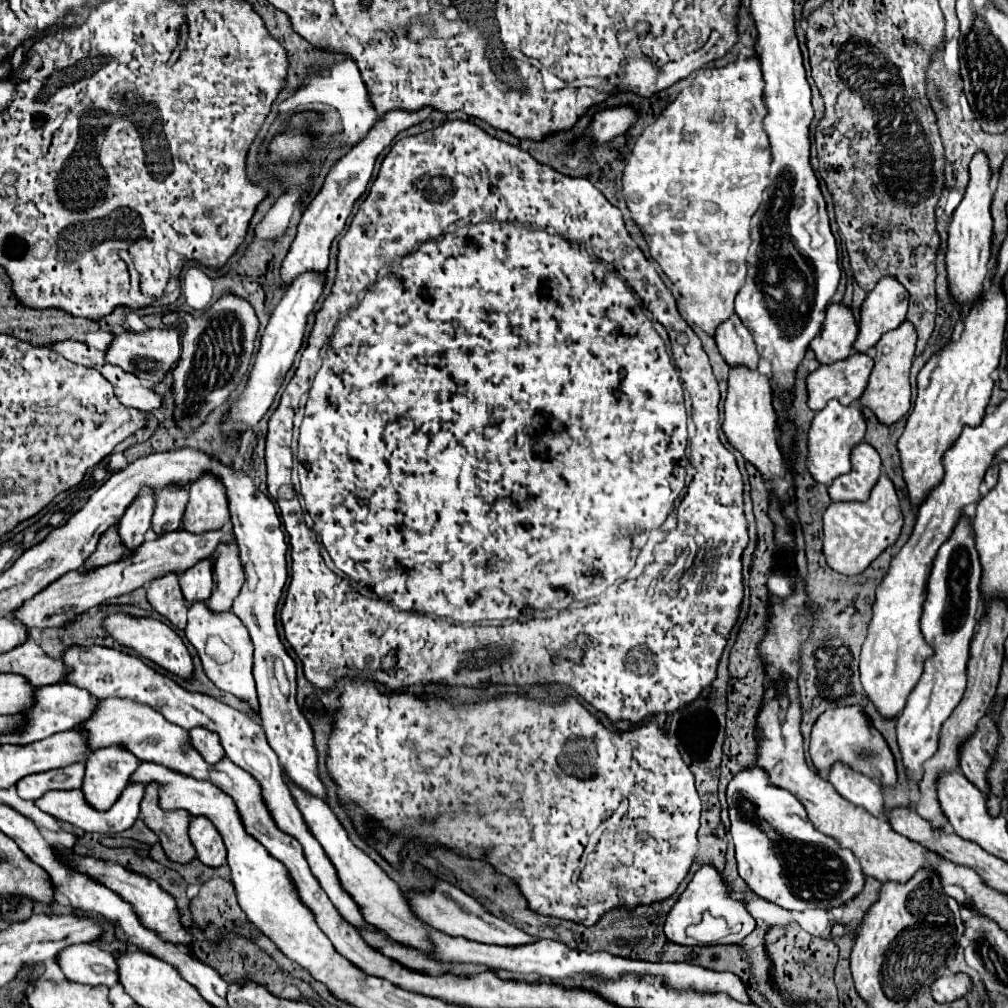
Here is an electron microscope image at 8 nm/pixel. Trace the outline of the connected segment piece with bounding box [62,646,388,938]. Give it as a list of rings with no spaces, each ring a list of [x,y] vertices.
[[[70,646],[64,654],[62,654],[62,664],[66,666],[66,682],[74,684],[74,686],[82,686],[86,690],[90,690],[90,694],[94,694],[96,698],[130,698],[142,704],[148,704],[150,708],[154,708],[156,712],[160,712],[162,716],[166,716],[172,724],[178,724],[186,730],[194,728],[194,726],[206,726],[208,730],[218,732],[222,748],[226,752],[226,756],[238,764],[240,768],[244,768],[246,772],[250,772],[254,778],[258,778],[262,790],[264,790],[264,798],[266,798],[266,806],[270,810],[270,814],[274,816],[276,826],[294,836],[302,848],[304,848],[304,856],[310,864],[312,874],[318,878],[318,882],[322,884],[324,892],[328,894],[328,898],[332,900],[332,904],[336,906],[336,910],[342,914],[342,918],[346,918],[350,924],[360,926],[368,932],[374,934],[382,934],[388,938],[388,934],[372,924],[366,922],[366,918],[362,916],[360,906],[354,902],[354,898],[342,888],[334,864],[330,862],[330,858],[326,856],[326,852],[322,850],[322,846],[318,844],[318,840],[314,838],[314,834],[310,834],[310,828],[306,824],[306,820],[302,818],[302,812],[296,806],[296,800],[290,792],[290,786],[284,782],[284,774],[282,774],[282,766],[278,762],[278,756],[274,754],[274,750],[270,748],[270,744],[266,742],[264,730],[262,726],[248,714],[238,712],[226,704],[222,704],[220,700],[202,694],[202,692],[190,692],[182,686],[178,686],[172,678],[156,672],[154,668],[150,668],[148,664],[144,664],[140,658],[124,654],[120,650],[114,648],[102,648],[102,646]]]

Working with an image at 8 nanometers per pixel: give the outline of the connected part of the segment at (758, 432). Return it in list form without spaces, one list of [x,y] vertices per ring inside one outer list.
[[[748,366],[730,368],[728,376],[728,396],[724,402],[724,434],[732,442],[732,446],[742,452],[742,456],[752,462],[764,476],[766,484],[774,494],[782,500],[790,500],[792,482],[786,474],[786,462],[782,462],[782,454],[778,448],[778,414],[772,406],[772,386],[770,378],[760,374],[758,370],[750,370]]]

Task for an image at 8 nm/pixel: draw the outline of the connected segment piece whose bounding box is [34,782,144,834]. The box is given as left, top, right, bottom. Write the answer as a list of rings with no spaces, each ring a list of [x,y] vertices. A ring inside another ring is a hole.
[[[130,782],[124,788],[124,792],[120,794],[120,798],[112,804],[112,808],[104,810],[104,812],[92,808],[86,802],[84,792],[80,788],[78,790],[50,790],[42,798],[38,798],[34,804],[42,812],[46,812],[46,814],[50,814],[50,816],[54,816],[54,818],[58,818],[62,822],[70,822],[70,824],[74,824],[76,828],[80,828],[84,832],[92,832],[92,834],[116,834],[116,832],[122,832],[122,830],[126,830],[126,828],[130,828],[134,824],[134,820],[138,818],[138,806],[140,806],[142,796],[144,796],[144,784],[142,782]]]

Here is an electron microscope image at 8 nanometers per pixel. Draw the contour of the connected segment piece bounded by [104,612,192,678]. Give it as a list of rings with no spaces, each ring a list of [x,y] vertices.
[[[114,612],[114,614],[108,614],[104,618],[104,630],[122,646],[128,646],[132,650],[136,650],[140,656],[152,660],[154,664],[166,668],[168,672],[172,674],[178,674],[182,678],[190,678],[192,676],[192,658],[182,642],[182,638],[170,628],[166,626],[164,622],[156,620],[156,618],[150,618],[150,616],[144,616],[144,618],[136,618],[132,614],[126,614],[126,612]]]

